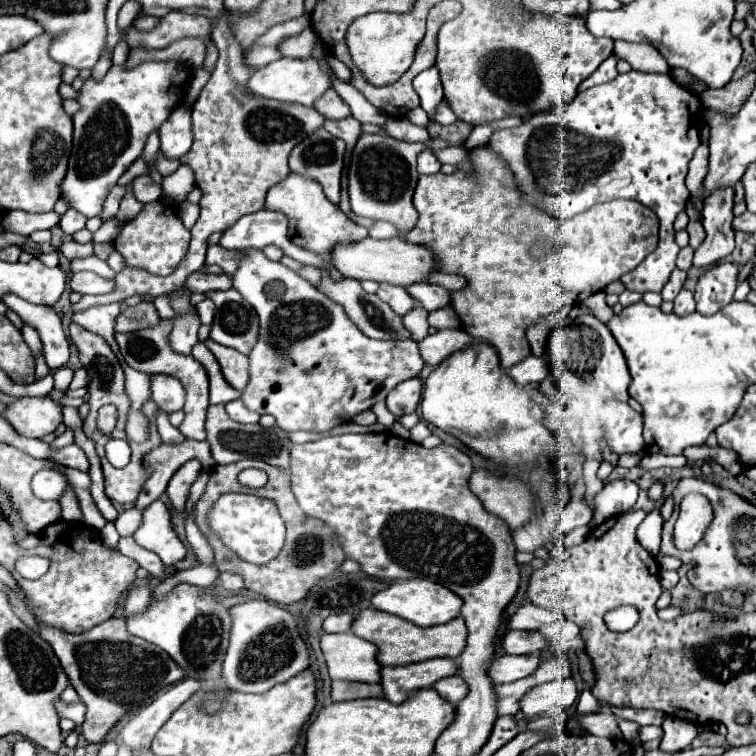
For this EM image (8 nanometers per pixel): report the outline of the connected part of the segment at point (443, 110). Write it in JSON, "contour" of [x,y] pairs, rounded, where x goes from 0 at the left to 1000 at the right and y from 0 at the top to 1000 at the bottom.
{"contour":[[[583,132],[581,140],[575,143],[575,159],[578,159],[581,164],[599,164],[599,161],[604,159],[604,153],[599,151],[597,140],[591,138],[591,132]]]}

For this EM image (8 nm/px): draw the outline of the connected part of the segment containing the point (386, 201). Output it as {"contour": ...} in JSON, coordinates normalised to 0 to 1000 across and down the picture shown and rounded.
{"contour":[[[480,177],[467,198],[462,220],[462,265],[472,286],[488,291],[517,294],[533,315],[552,296],[552,278],[546,275],[546,251],[552,246],[552,204],[562,198],[560,188],[528,188],[507,177]]]}

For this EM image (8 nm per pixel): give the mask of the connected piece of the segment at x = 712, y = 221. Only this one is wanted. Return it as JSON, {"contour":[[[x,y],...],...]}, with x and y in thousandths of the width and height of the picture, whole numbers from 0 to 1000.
{"contour":[[[959,246],[940,251],[940,257],[930,265],[930,302],[935,312],[919,331],[917,352],[940,352],[970,333],[970,262],[972,249]]]}

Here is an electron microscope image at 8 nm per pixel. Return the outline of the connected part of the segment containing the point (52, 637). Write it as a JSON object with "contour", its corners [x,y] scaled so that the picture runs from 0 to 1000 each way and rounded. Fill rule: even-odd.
{"contour":[[[144,817],[107,839],[91,839],[62,825],[52,825],[52,833],[54,844],[67,852],[107,929],[115,934],[107,963],[118,981],[134,981],[165,942],[187,937],[202,926],[202,918],[210,910],[247,894],[247,889],[242,889],[242,884],[237,884],[213,857],[173,841],[163,817]]]}

